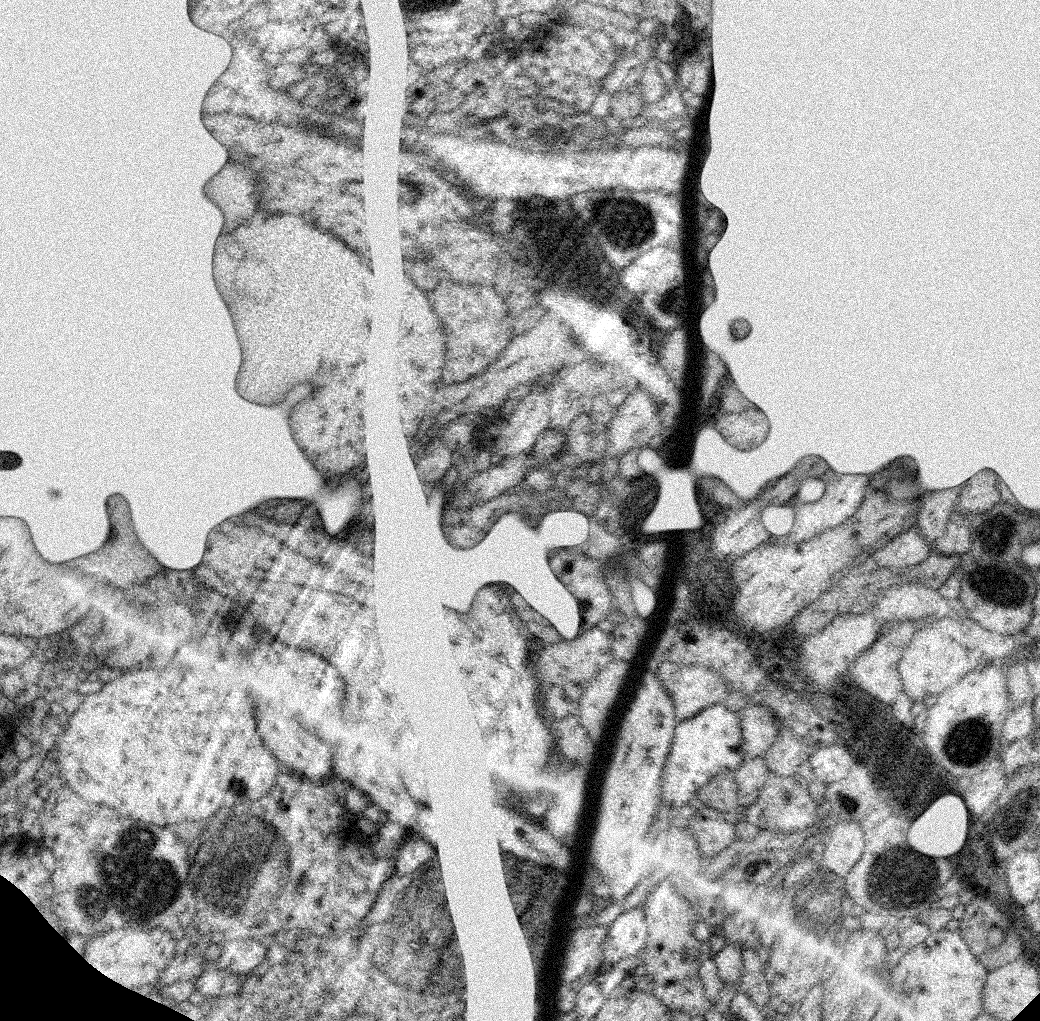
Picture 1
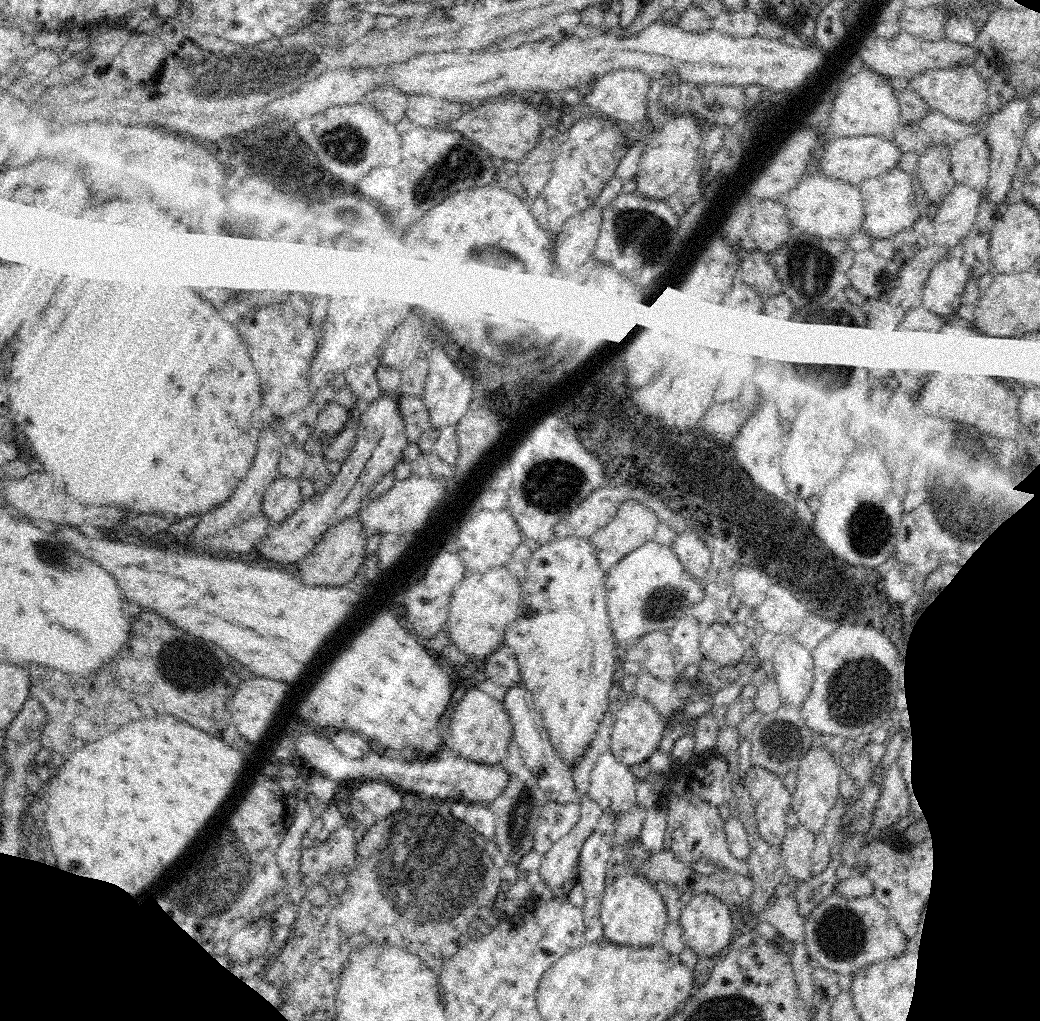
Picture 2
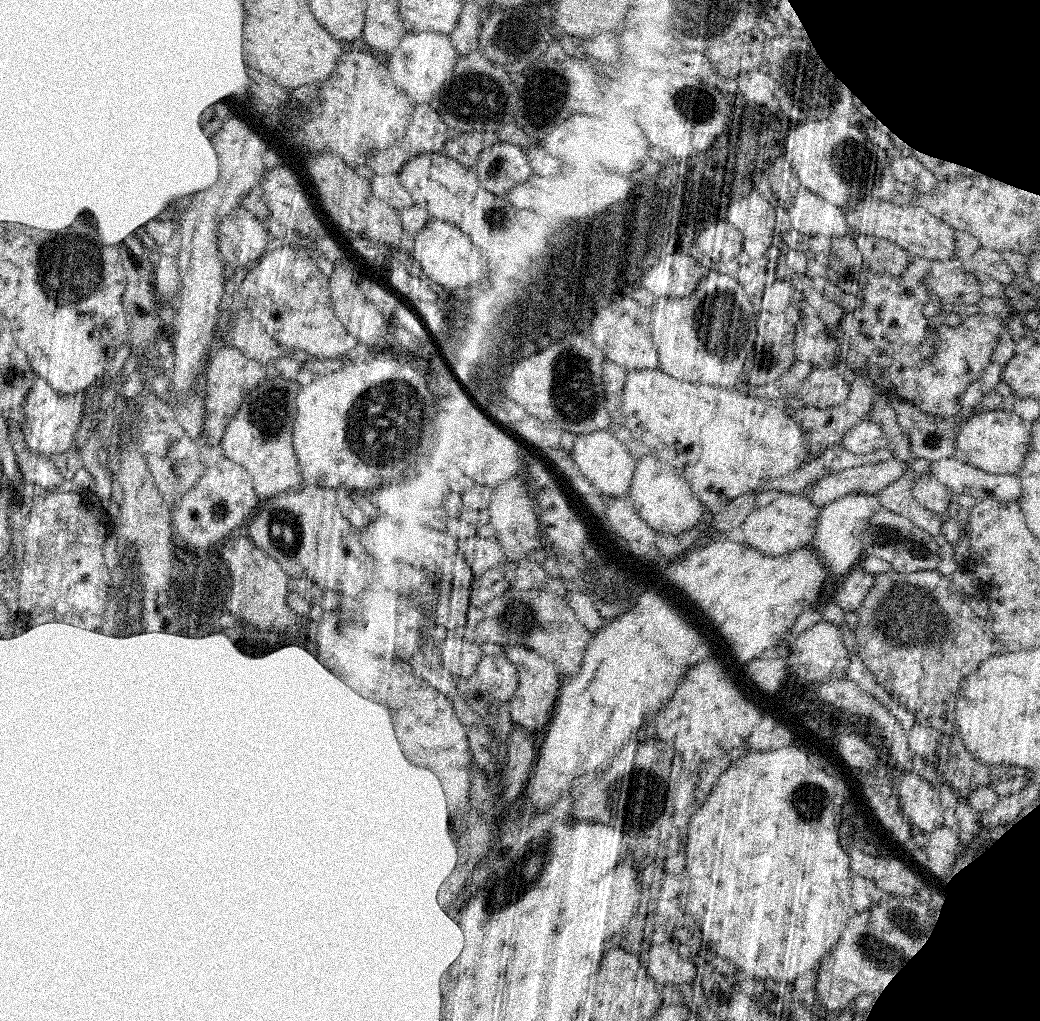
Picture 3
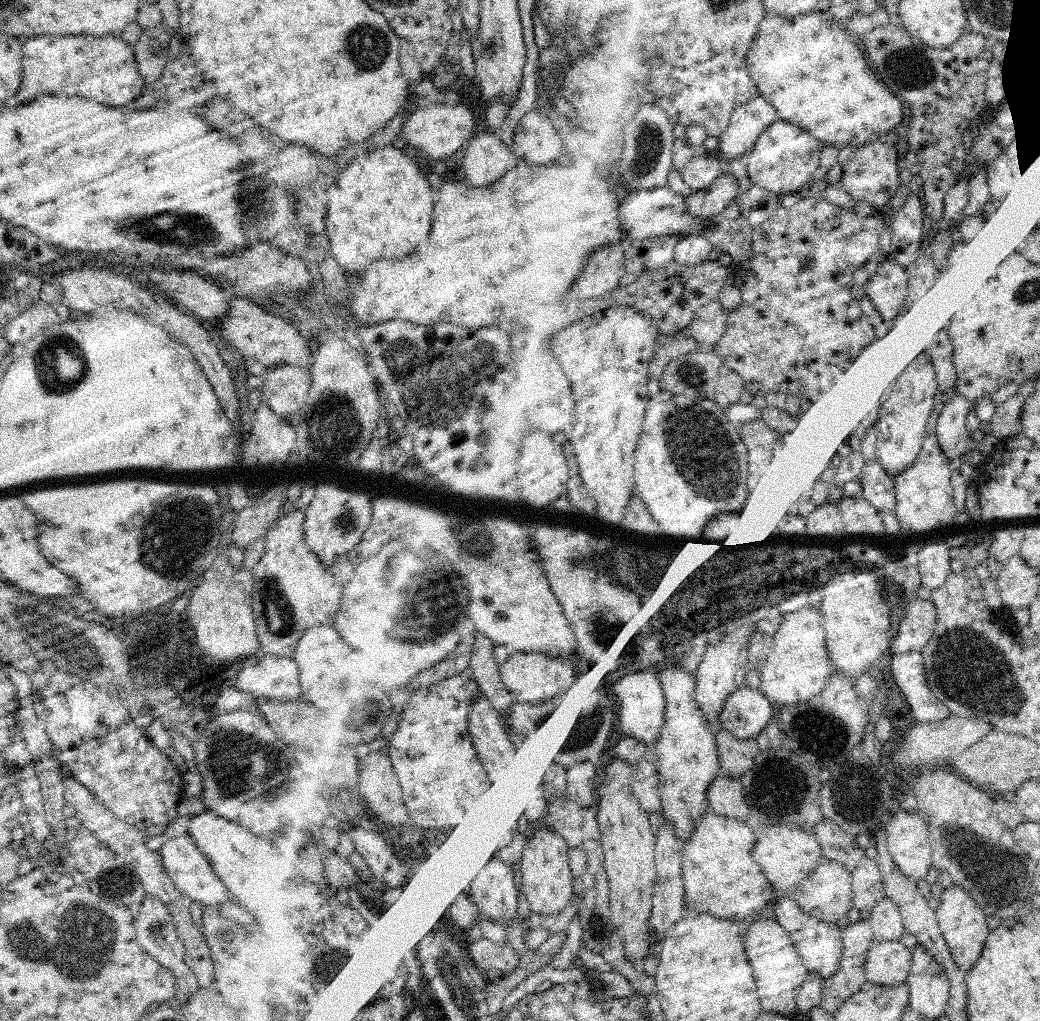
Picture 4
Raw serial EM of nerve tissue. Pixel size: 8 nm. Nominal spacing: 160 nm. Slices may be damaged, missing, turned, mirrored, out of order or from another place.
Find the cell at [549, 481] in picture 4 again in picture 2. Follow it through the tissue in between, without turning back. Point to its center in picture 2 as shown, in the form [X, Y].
[485, 541]

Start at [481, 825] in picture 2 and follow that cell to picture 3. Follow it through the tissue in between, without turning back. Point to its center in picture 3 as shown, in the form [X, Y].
[854, 587]

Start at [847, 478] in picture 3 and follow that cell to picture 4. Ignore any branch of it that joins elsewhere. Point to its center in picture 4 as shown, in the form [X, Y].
[704, 203]

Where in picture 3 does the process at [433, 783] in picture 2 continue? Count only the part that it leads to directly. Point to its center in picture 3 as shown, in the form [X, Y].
[842, 522]

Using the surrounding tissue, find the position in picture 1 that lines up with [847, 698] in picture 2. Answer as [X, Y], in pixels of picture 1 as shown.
[893, 884]

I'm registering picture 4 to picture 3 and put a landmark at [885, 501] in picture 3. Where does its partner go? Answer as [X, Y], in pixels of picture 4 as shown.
[664, 196]

